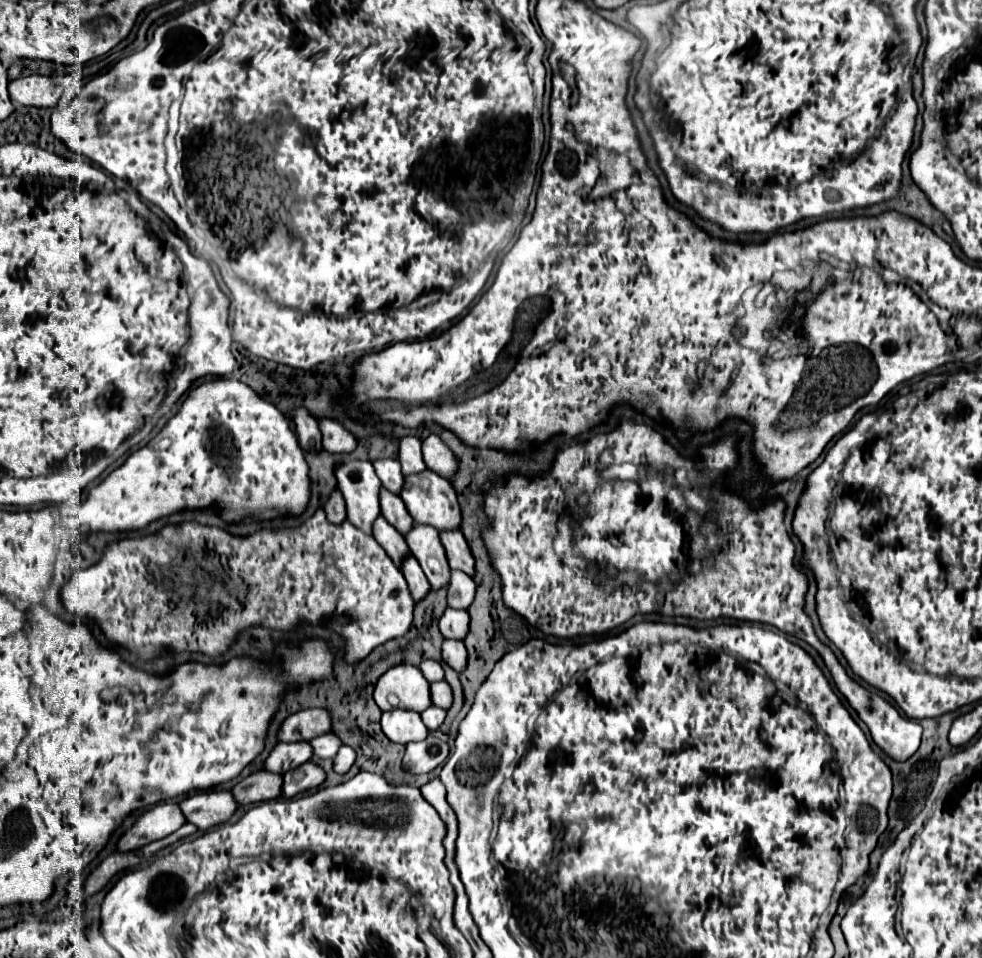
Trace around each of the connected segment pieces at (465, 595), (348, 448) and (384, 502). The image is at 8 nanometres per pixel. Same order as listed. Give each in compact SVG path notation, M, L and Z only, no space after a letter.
M450 570L450 582L446 586L448 606L452 608L468 608L474 600L474 580L460 570Z
M318 418L318 428L322 432L322 446L328 452L352 452L356 448L354 434L336 418Z
M386 488L380 490L380 508L382 508L382 516L402 534L406 534L410 530L410 526L414 524L402 498L398 494L388 492Z

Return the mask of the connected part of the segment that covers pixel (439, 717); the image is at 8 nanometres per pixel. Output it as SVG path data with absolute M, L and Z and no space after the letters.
M430 706L430 708L426 708L422 712L422 720L424 720L424 724L426 724L428 730L440 728L442 722L444 722L444 718L446 718L446 710L442 710L438 706Z

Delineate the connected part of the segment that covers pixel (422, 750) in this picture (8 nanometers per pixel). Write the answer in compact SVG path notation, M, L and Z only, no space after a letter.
M428 736L420 742L410 742L406 746L406 754L402 758L402 766L410 774L428 774L438 764L442 764L448 758L448 744Z

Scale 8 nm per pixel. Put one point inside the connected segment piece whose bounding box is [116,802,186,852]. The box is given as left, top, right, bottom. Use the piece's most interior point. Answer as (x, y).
(164, 818)

